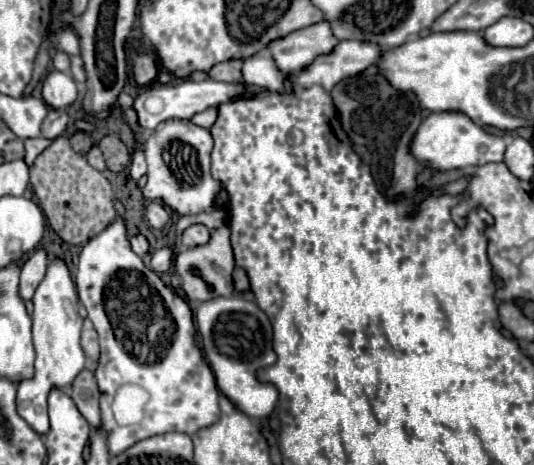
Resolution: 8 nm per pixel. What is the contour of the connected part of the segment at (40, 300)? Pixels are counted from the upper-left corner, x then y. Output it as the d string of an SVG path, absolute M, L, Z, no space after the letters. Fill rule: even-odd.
M54 260L48 266L44 280L40 282L34 298L34 312L32 312L32 336L36 348L36 364L34 376L18 382L18 414L30 424L30 428L44 436L50 430L48 420L48 394L54 388L68 388L72 386L78 372L84 368L86 356L80 346L80 332L82 332L83 317L78 303L76 286L70 278L70 272L62 260Z

